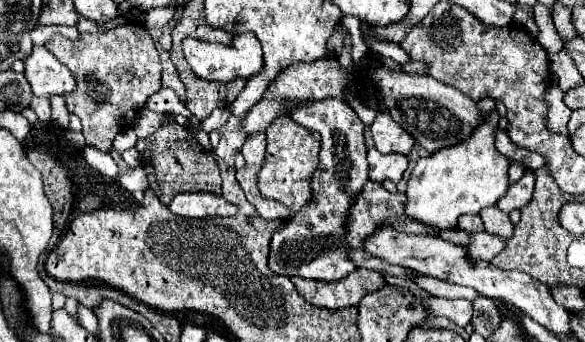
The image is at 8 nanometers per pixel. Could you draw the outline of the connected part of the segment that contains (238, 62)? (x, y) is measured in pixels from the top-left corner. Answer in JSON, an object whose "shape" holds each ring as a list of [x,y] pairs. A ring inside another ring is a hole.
{"shape":[[[244,33],[244,35],[236,35],[232,45],[218,45],[218,43],[206,43],[206,41],[198,41],[192,37],[184,39],[184,55],[188,65],[192,67],[192,71],[206,79],[206,81],[232,81],[236,77],[242,79],[250,79],[254,75],[258,75],[264,69],[264,59],[262,59],[262,47],[260,41],[256,39],[256,35],[252,33]]]}

